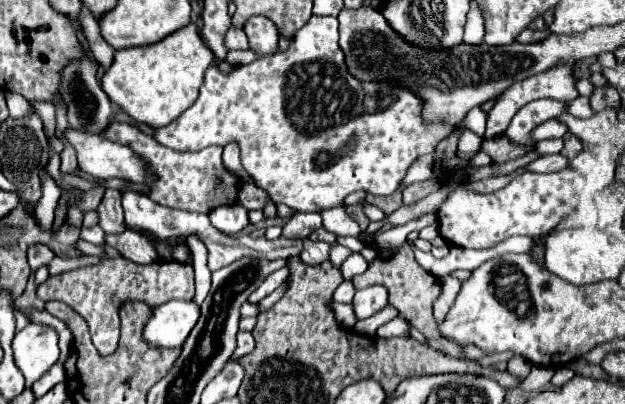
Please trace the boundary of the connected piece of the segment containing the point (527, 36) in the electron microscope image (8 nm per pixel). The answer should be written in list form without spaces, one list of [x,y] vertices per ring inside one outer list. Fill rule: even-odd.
[[[529,28],[523,30],[516,38],[517,42],[528,44],[539,42],[550,34],[548,30],[531,30]]]

